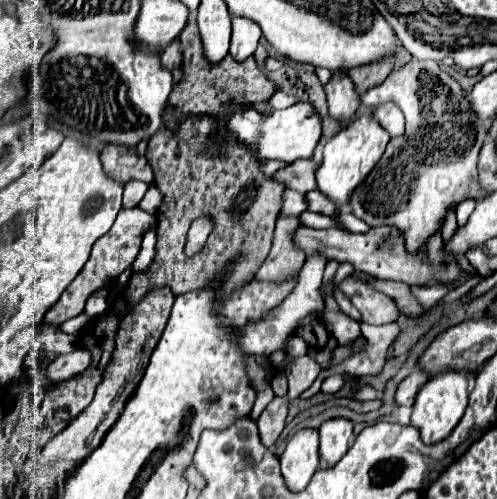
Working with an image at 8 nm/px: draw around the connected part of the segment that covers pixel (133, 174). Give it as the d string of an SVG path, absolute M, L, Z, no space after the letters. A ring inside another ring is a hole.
M108 144L100 154L100 160L104 172L120 184L126 184L136 178L142 180L142 174L138 176L138 172L152 172L148 160L144 156L138 156L134 148L116 148L114 144Z

